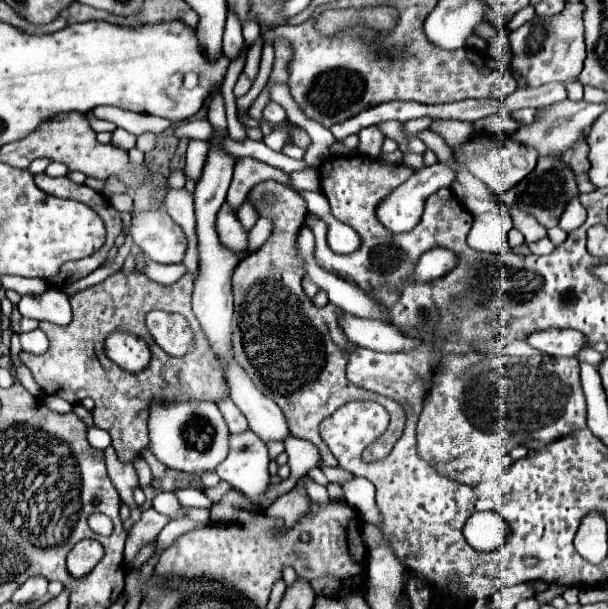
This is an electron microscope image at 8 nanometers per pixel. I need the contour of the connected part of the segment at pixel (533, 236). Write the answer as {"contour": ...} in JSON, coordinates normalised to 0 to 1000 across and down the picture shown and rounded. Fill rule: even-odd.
{"contour":[[[840,337],[837,343],[840,343],[840,356],[844,356],[847,376],[854,376],[863,386],[863,399],[877,399],[877,396],[887,396],[887,392],[900,389],[900,376],[893,376],[893,369],[887,369],[880,363],[880,356],[847,343],[847,337]]]}

